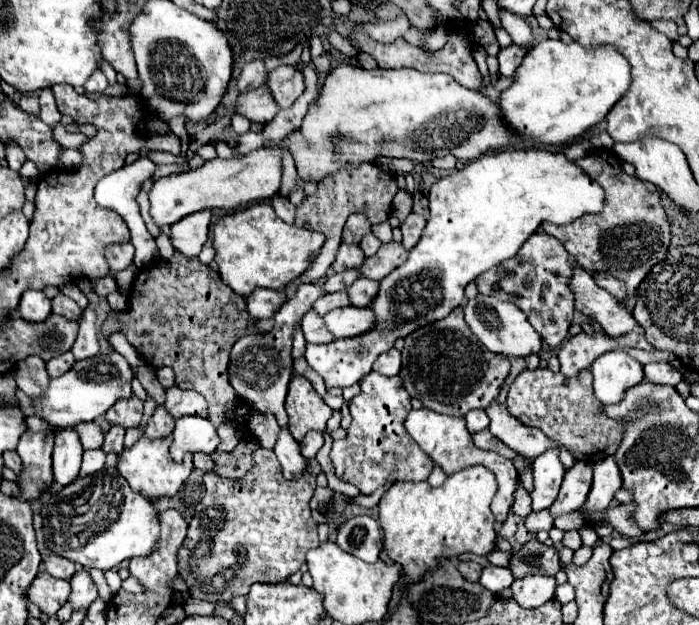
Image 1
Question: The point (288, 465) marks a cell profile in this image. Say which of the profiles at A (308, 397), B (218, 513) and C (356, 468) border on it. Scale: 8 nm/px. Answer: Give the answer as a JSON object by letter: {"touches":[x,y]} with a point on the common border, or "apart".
{"A":{"touches":[292,434]},"B":{"touches":[282,472]},"C":"apart"}

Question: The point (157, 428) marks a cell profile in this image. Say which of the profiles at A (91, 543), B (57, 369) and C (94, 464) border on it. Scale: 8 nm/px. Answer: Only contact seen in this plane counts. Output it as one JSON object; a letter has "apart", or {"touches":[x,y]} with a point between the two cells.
{"A":"apart","B":"apart","C":"apart"}

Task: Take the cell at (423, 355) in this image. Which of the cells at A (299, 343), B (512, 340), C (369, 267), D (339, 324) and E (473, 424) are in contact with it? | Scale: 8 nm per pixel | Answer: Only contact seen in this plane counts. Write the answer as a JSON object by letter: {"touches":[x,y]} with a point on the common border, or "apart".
{"A":"apart","B":{"touches":[479,339]},"C":"apart","D":"apart","E":{"touches":[474,409]}}

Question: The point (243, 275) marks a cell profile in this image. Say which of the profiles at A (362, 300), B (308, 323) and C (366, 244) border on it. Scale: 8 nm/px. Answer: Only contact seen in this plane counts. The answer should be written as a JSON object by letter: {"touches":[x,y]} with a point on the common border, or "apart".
{"A":"apart","B":"apart","C":"apart"}

